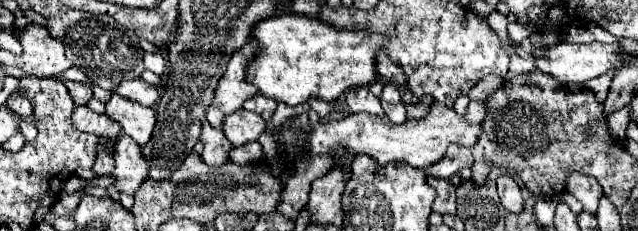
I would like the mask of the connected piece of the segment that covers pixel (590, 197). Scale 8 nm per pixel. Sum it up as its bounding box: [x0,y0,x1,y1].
[566,174,604,214]

